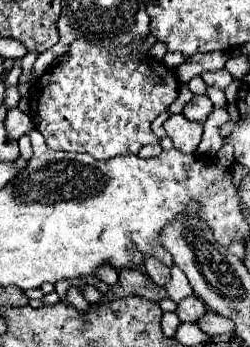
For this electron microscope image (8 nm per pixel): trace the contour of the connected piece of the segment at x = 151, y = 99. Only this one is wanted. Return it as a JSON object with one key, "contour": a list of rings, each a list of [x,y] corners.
{"contour":[[[75,39],[69,45],[67,61],[53,65],[31,85],[29,99],[37,107],[31,109],[31,119],[51,149],[89,153],[91,157],[105,161],[117,155],[139,153],[143,145],[159,143],[157,135],[151,131],[151,123],[177,99],[179,81],[175,71],[169,69],[163,61],[149,59],[149,55],[141,55],[141,59],[131,59],[143,43],[145,39],[133,39],[129,45],[123,47],[97,47],[95,43],[89,43],[85,39]]]}

